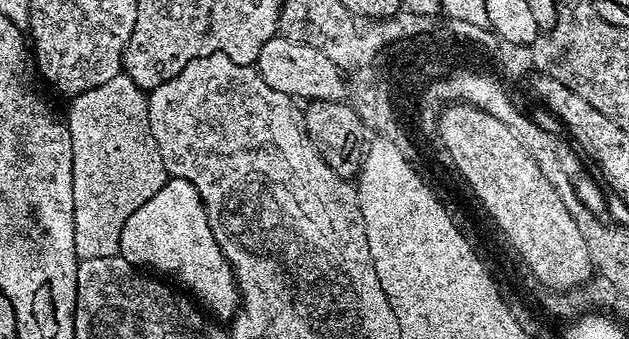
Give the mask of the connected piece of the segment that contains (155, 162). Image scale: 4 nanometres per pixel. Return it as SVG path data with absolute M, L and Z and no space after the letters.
M127 74L71 97L66 112L74 150L74 240L77 257L106 258L120 251L122 226L142 202L154 198L166 173L148 121L148 98Z

